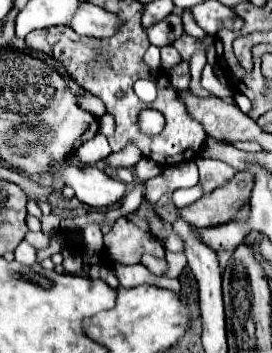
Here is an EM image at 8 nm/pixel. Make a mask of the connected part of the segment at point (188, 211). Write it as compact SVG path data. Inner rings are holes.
M237 172L235 180L231 184L205 194L191 206L179 208L177 214L183 216L189 224L197 228L207 228L207 226L221 226L231 220L235 220L237 212L249 204L251 190L255 186L255 178L251 172Z

